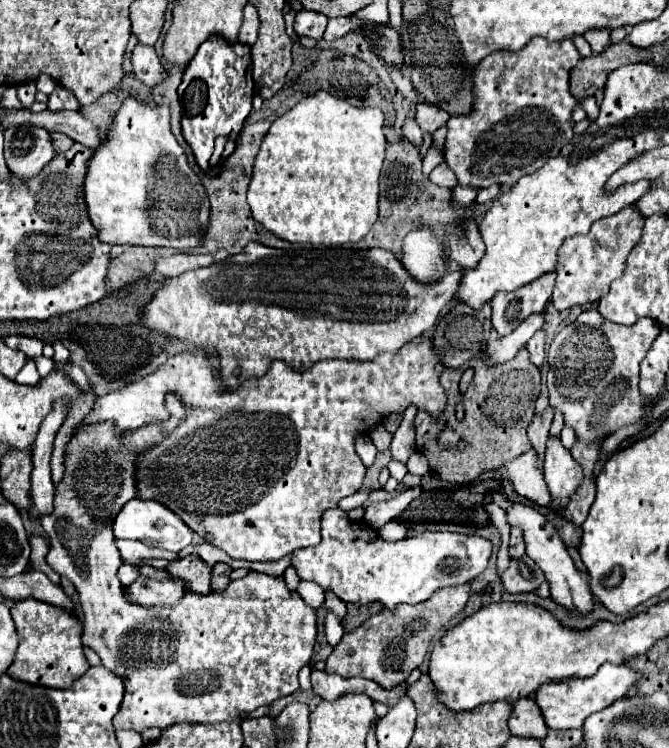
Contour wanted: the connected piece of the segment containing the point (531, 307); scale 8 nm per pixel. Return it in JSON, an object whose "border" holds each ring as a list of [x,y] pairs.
{"border":[[[548,272],[536,282],[522,286],[514,292],[498,292],[492,298],[492,326],[500,338],[518,328],[530,314],[540,314],[552,296],[556,274]]]}

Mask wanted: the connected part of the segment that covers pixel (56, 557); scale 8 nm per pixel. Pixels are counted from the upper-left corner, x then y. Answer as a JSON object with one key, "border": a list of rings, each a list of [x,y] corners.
{"border":[[[168,394],[166,402],[172,414],[168,422],[144,426],[124,438],[114,438],[114,428],[108,422],[86,426],[84,430],[78,426],[66,448],[66,470],[56,488],[54,512],[40,518],[52,544],[46,556],[48,564],[74,582],[78,590],[84,612],[84,644],[100,656],[108,670],[124,678],[124,702],[114,716],[116,730],[144,732],[148,728],[164,730],[180,722],[222,722],[236,718],[240,712],[268,706],[300,688],[298,672],[310,662],[316,642],[314,610],[304,604],[298,592],[292,594],[286,588],[284,578],[274,578],[262,572],[248,572],[244,578],[230,582],[224,590],[206,596],[188,592],[178,606],[142,608],[122,598],[122,584],[118,580],[122,558],[114,542],[112,522],[122,506],[136,496],[136,454],[162,442],[164,430],[176,428],[176,422],[186,414],[186,408],[174,394]]]}

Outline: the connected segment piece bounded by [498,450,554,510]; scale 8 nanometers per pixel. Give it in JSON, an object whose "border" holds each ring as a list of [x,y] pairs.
{"border":[[[528,450],[520,458],[514,458],[512,462],[498,468],[512,484],[518,496],[536,502],[538,506],[554,510],[552,496],[548,494],[548,486],[544,482],[544,468],[536,462],[536,452]]]}

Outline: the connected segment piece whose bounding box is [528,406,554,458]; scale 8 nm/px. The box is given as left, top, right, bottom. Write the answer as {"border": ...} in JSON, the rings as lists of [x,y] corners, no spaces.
{"border":[[[548,406],[544,412],[536,412],[528,426],[528,438],[532,442],[532,448],[540,454],[540,458],[544,458],[552,418],[554,418],[554,410],[552,410],[552,406]]]}

